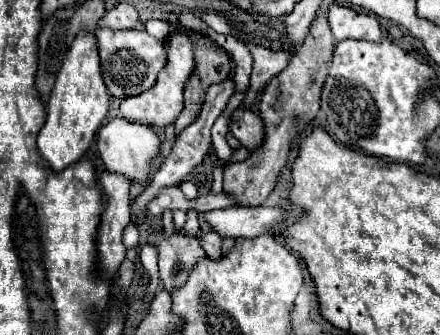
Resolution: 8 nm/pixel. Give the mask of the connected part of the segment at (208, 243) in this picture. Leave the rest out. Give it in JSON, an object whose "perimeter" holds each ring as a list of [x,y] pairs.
{"perimeter":[[[207,229],[203,235],[199,235],[199,241],[211,259],[221,257],[221,237],[217,237],[217,233],[213,233],[213,229]]]}

